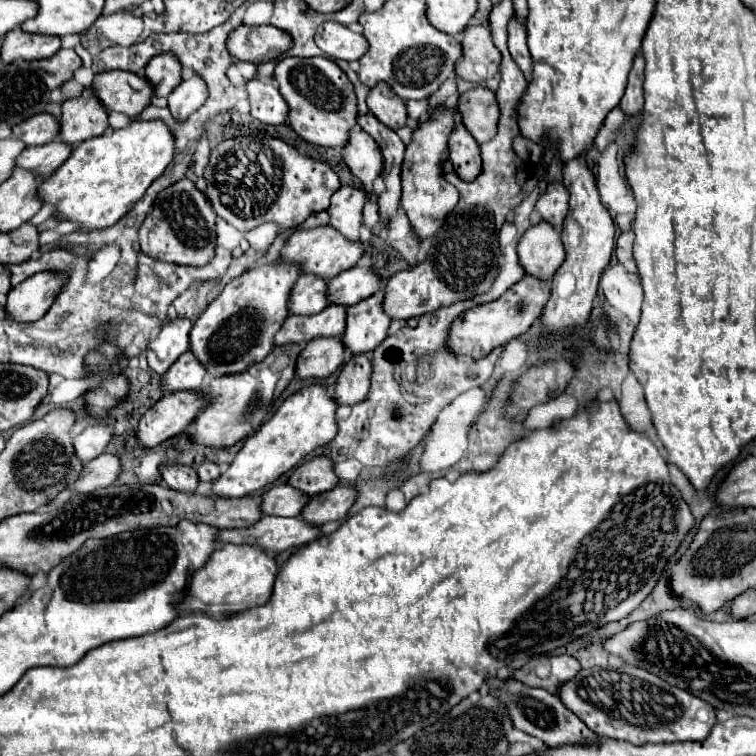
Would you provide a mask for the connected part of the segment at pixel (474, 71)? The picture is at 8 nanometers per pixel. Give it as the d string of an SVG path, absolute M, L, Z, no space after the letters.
M467 25L463 35L463 57L455 65L455 77L471 83L485 83L499 71L501 53L491 41L489 27Z

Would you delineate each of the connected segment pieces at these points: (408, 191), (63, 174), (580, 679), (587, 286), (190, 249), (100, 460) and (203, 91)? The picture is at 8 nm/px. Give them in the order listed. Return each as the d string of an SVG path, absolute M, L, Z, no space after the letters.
M445 107L435 109L435 113L413 131L413 141L405 151L401 167L401 181L403 181L401 207L419 239L433 237L443 225L445 217L455 209L459 201L457 189L443 179L441 171L441 163L447 161L447 151L449 151L447 139L451 129L453 129L453 113L447 111Z
M133 121L109 137L101 135L75 145L71 157L39 185L37 197L55 207L59 221L77 223L77 231L107 229L131 211L153 179L163 175L173 151L175 139L163 121Z
M621 665L619 669L581 669L577 677L561 685L559 699L599 737L629 741L633 745L703 741L717 721L717 713L707 701L635 665Z
M581 157L571 159L565 163L563 167L563 185L567 187L571 199L569 199L569 211L564 221L563 241L565 247L565 261L563 265L557 269L553 281L551 281L551 297L543 309L543 323L547 331L561 331L573 325L585 325L589 319L589 313L593 309L593 299L597 297L597 287L599 287L599 279L605 271L605 267L609 265L611 259L611 251L613 251L613 243L615 243L615 225L613 219L609 215L609 211L603 207L603 203L599 201L599 193L595 187L595 177L591 173L591 169L585 165L585 161Z
M181 179L175 185L163 189L153 203L153 211L145 217L139 229L141 251L159 261L171 261L179 265L205 265L215 255L215 213L205 195L193 181Z
M103 453L93 461L89 461L87 465L83 465L81 477L73 485L67 485L67 489L79 495L79 493L91 493L91 491L109 487L117 481L119 471L121 471L119 459L115 455Z
M189 77L169 95L169 111L177 121L185 121L207 99L207 85L201 77Z

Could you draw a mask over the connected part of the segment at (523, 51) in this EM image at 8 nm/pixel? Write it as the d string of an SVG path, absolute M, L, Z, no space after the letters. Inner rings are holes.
M513 15L509 25L507 25L507 31L509 31L509 53L513 57L513 61L519 65L519 69L523 71L525 77L531 77L531 57L529 57L529 49L527 49L527 43L525 43L525 23L517 21L517 17Z

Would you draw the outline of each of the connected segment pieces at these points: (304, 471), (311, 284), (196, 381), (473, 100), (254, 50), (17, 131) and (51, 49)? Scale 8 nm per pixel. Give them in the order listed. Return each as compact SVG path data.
M317 455L311 461L305 461L303 465L299 465L289 483L297 489L301 489L303 493L325 493L329 489L333 489L339 483L339 477L333 471L333 461L325 455Z
M299 275L287 303L289 315L315 315L323 311L329 305L325 285L327 283L321 281L319 277Z
M191 351L183 353L177 363L169 367L165 375L161 375L163 393L169 391L199 391L205 379L205 367L195 359Z
M475 87L471 91L461 93L457 111L461 113L463 125L475 137L477 143L485 143L497 133L499 109L495 93L487 87Z
M239 25L229 33L227 41L227 51L241 61L249 63L265 63L271 59L277 59L291 47L291 37L273 27L273 25L259 25L259 27L249 27L249 25Z
M39 113L39 115L33 115L25 121L21 121L19 125L15 125L13 137L21 139L27 147L45 145L59 137L59 123L55 121L53 115Z
M21 29L9 31L1 41L1 61L35 61L47 59L61 49L61 39L49 35L31 35Z

